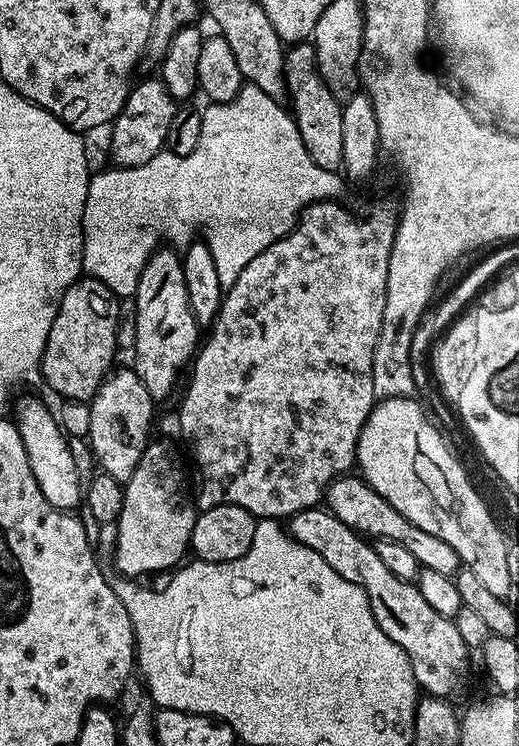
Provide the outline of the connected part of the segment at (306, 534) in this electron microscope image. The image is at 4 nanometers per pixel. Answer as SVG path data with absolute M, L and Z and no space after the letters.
M323 507L307 508L301 512L296 512L287 521L287 535L299 542L301 548L314 550L326 562L329 572L337 572L346 582L354 582L366 594L370 602L370 610L374 614L374 622L402 650L406 650L406 658L410 658L410 666L414 670L419 691L430 696L441 698L452 698L455 692L460 692L464 688L464 683L468 680L468 644L464 641L464 636L460 633L457 621L450 616L438 614L438 610L432 609L426 603L426 598L416 589L415 583L410 580L398 578L394 570L386 567L386 562L378 558L375 547L360 533L355 532L350 526L346 526L338 517Z

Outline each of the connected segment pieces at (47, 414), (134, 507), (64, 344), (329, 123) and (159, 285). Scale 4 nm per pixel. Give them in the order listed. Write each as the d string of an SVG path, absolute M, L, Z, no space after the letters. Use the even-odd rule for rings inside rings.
M24 396L14 404L16 416L14 423L22 438L22 446L26 446L26 458L30 458L30 470L34 470L34 482L38 482L38 490L42 490L42 498L63 512L72 512L82 504L82 480L76 469L76 456L72 453L69 437L60 429L57 413L52 412L36 396Z
M149 443L134 474L123 485L122 510L114 525L117 573L124 578L141 578L147 572L148 576L175 569L189 551L198 508L184 489L184 476L171 450L164 444Z
M91 278L78 279L66 290L50 326L44 360L40 363L43 383L48 383L60 398L91 401L113 371L112 359L116 356L115 303L112 291Z
M311 43L291 45L284 53L284 86L292 99L290 113L307 154L322 170L339 173L342 168L342 104L330 94L316 69L316 50Z
M164 246L148 257L136 283L136 364L134 370L142 378L142 386L153 402L164 400L176 388L180 371L189 367L198 348L198 325L186 298L184 261L171 247Z

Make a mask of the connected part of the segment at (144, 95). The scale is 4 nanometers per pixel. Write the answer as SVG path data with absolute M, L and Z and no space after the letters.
M158 78L133 83L122 110L110 125L112 137L108 140L108 152L112 155L111 163L117 168L138 167L159 154L165 147L167 130L177 109L177 101L172 99Z

